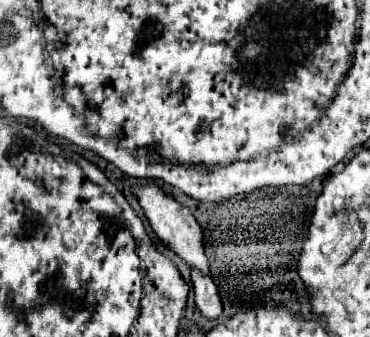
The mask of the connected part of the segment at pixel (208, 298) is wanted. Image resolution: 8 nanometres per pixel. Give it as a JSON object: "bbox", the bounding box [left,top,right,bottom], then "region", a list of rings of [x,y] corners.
{"bbox":[191,269,221,319],"region":[[[191,269],[191,281],[195,291],[195,303],[201,309],[201,313],[209,319],[217,319],[221,313],[221,299],[217,295],[211,275],[199,269]]]}

